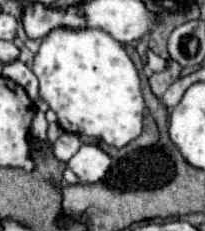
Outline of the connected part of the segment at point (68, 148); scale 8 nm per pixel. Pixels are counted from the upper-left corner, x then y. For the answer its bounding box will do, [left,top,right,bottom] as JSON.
[53,133,81,163]

